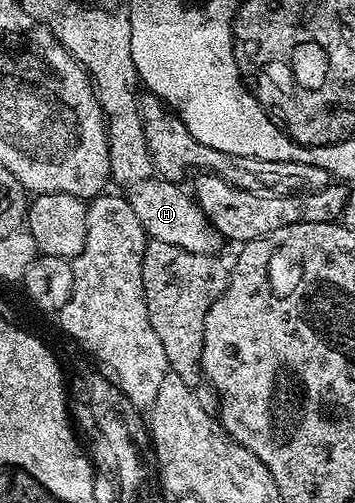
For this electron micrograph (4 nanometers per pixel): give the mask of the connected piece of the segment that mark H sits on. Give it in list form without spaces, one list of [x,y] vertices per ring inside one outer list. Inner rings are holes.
[[[154,176],[141,183],[130,186],[129,200],[133,207],[133,215],[141,219],[141,227],[148,238],[161,243],[173,243],[173,247],[181,247],[194,253],[218,254],[221,238],[211,225],[211,220],[201,211],[194,196],[179,190],[180,186],[173,181],[156,179]]]

